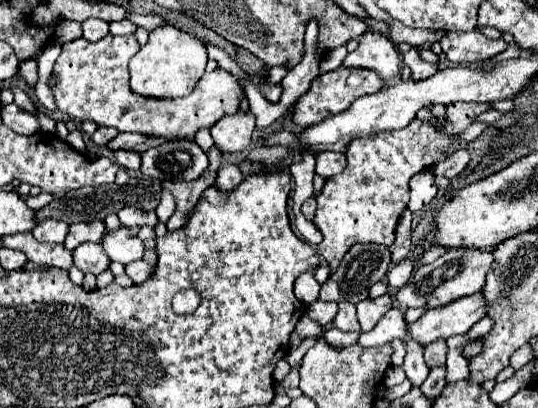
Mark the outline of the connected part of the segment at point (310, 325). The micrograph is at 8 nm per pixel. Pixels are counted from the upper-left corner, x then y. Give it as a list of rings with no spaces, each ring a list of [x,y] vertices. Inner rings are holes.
[[[304,315],[300,318],[295,330],[303,339],[313,336],[320,336],[323,334],[323,327],[309,318],[307,315]]]

